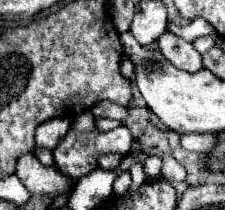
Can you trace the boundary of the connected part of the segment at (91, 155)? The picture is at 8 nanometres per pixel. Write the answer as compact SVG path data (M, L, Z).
M87 111L81 117L77 117L75 119L77 127L73 127L73 131L69 131L65 135L65 139L57 145L57 151L53 151L57 169L61 173L73 177L73 179L79 179L85 173L89 173L91 169L95 169L99 155L103 155L103 153L121 153L121 155L125 155L129 151L131 143L133 143L133 135L131 135L127 125L119 125L119 127L115 127L113 131L109 131L105 135L97 135L97 131L93 131L93 119L95 117L91 115L91 111Z

